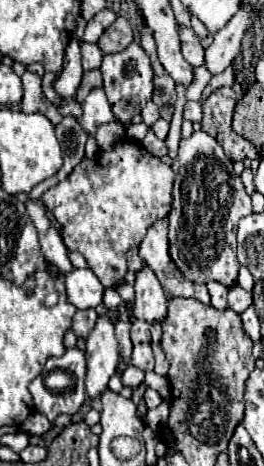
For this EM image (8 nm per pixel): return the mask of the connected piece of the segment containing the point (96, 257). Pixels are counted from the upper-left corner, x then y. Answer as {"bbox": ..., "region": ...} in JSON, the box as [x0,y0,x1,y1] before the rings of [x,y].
{"bbox":[43,139,175,287],"region":[[[123,139],[113,145],[109,151],[97,151],[93,157],[83,157],[79,165],[69,173],[65,181],[51,187],[43,195],[43,203],[53,211],[55,219],[63,225],[61,237],[69,251],[79,251],[91,271],[97,275],[103,287],[115,287],[123,281],[127,273],[127,251],[131,247],[139,247],[147,229],[157,221],[167,217],[171,209],[171,187],[175,173],[169,165],[165,165],[159,157],[147,153],[137,141]]]}

